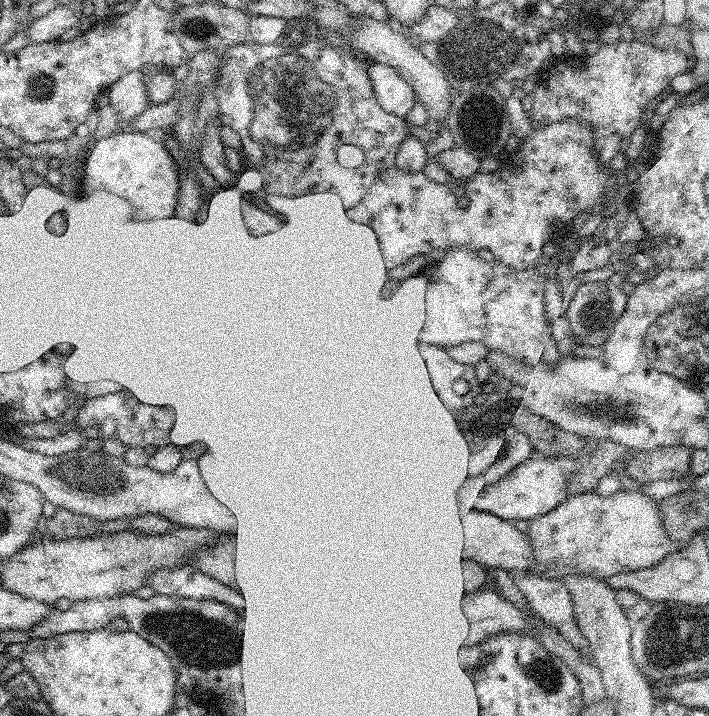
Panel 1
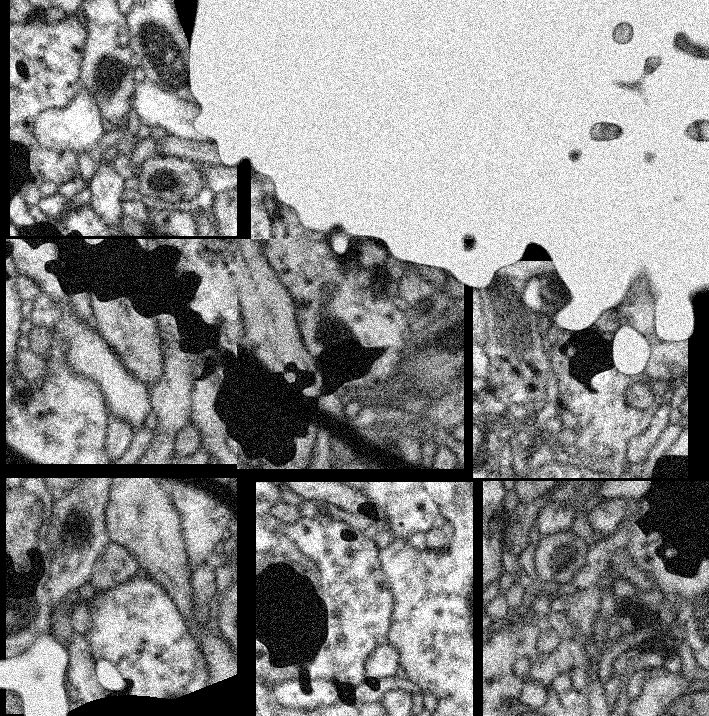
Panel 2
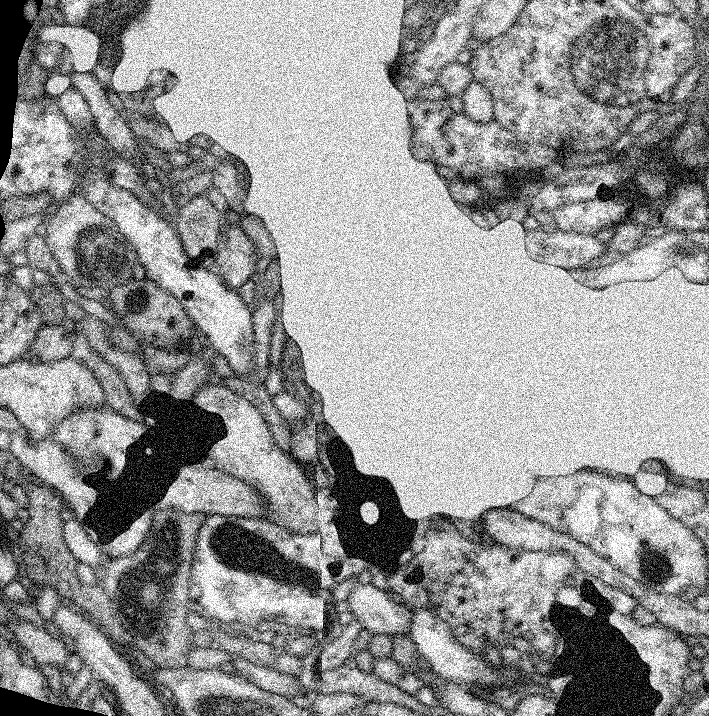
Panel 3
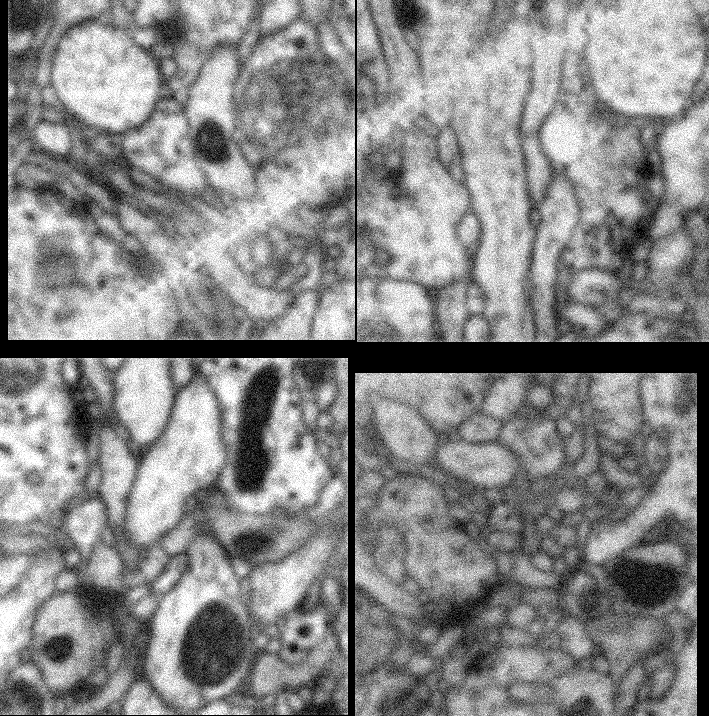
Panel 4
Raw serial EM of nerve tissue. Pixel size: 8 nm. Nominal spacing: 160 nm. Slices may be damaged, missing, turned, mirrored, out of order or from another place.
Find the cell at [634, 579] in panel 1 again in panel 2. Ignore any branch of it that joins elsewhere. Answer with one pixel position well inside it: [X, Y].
[138, 515]

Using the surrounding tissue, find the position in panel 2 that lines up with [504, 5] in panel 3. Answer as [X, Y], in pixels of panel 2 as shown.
[303, 705]

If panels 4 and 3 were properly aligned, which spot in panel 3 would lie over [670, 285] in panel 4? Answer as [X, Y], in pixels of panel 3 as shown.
[381, 622]

